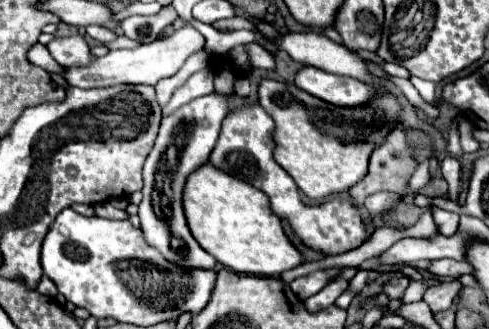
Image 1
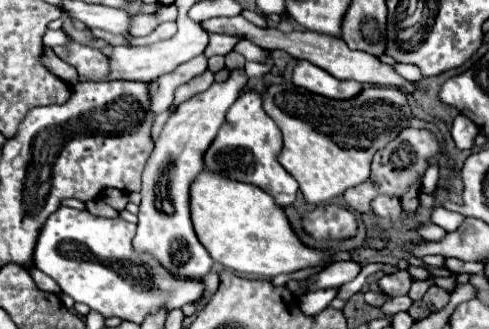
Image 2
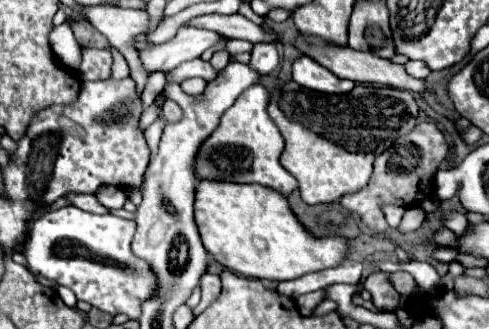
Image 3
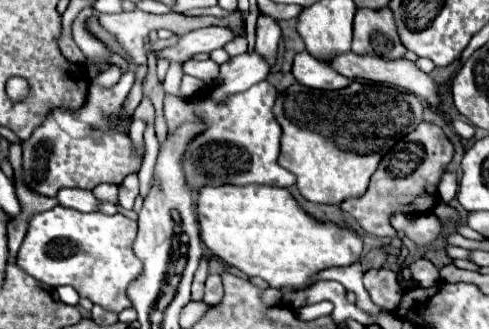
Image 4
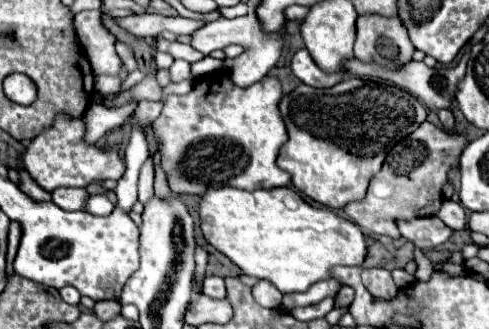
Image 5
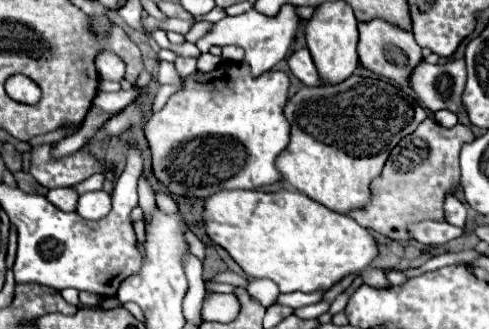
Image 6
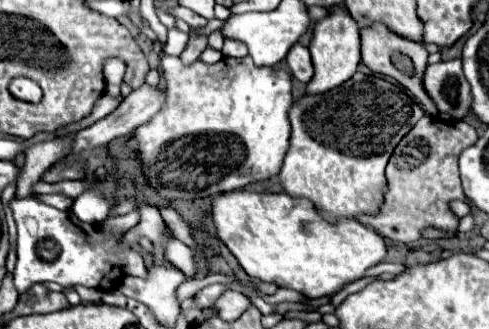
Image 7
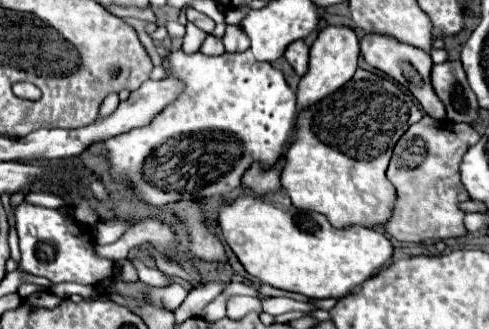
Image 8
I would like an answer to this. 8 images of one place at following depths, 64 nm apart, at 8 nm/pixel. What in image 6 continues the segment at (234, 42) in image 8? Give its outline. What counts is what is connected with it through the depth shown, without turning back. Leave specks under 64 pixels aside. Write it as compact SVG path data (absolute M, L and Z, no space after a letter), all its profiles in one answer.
M224 46L222 48L222 58L230 62L242 62L244 60L244 50L240 46Z

